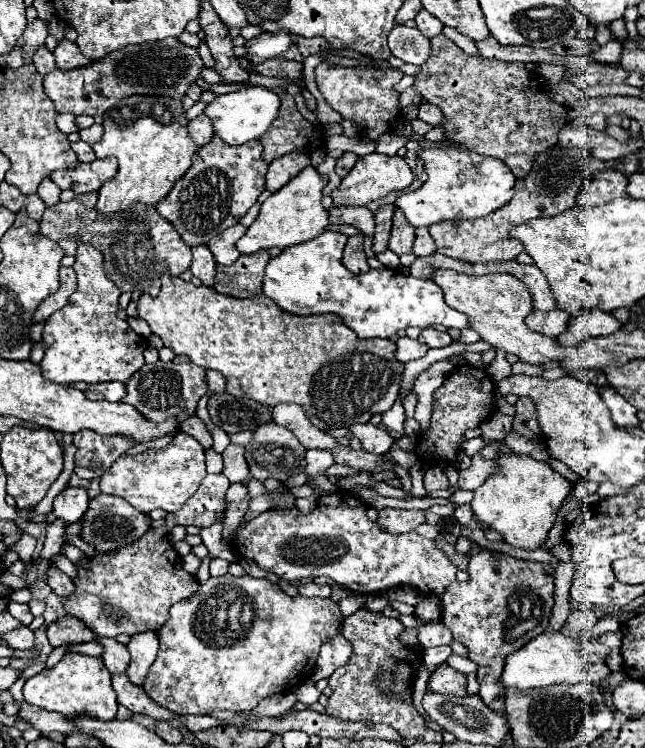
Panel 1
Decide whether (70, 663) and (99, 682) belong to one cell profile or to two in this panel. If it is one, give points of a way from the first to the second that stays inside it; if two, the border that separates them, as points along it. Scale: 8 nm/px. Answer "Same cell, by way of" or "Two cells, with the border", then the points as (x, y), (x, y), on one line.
Same cell, by way of (84, 676)

